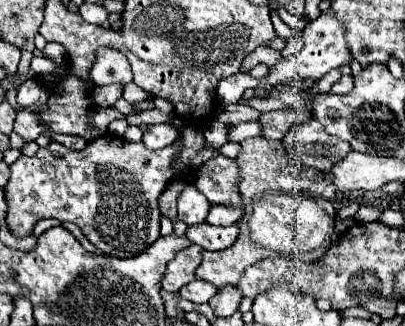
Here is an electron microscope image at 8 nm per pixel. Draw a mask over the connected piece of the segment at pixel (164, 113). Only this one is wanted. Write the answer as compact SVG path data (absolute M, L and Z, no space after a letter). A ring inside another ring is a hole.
M155 98L155 107L150 110L143 111L140 114L131 114L125 116L130 125L139 126L141 124L151 125L156 123L166 123L173 119L174 108L169 101L163 98Z

